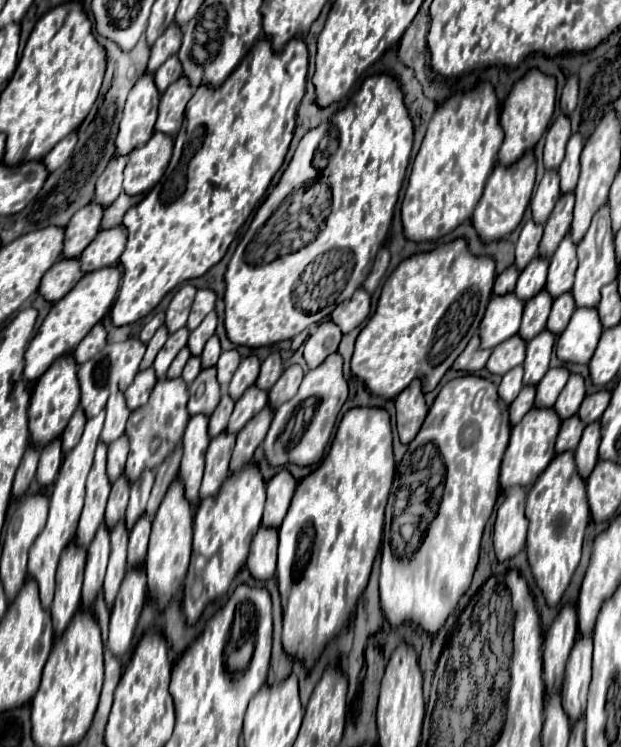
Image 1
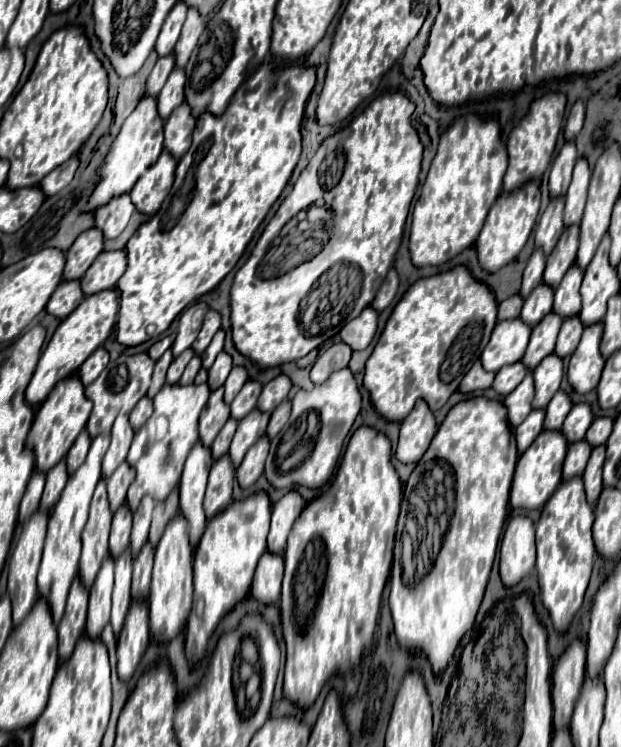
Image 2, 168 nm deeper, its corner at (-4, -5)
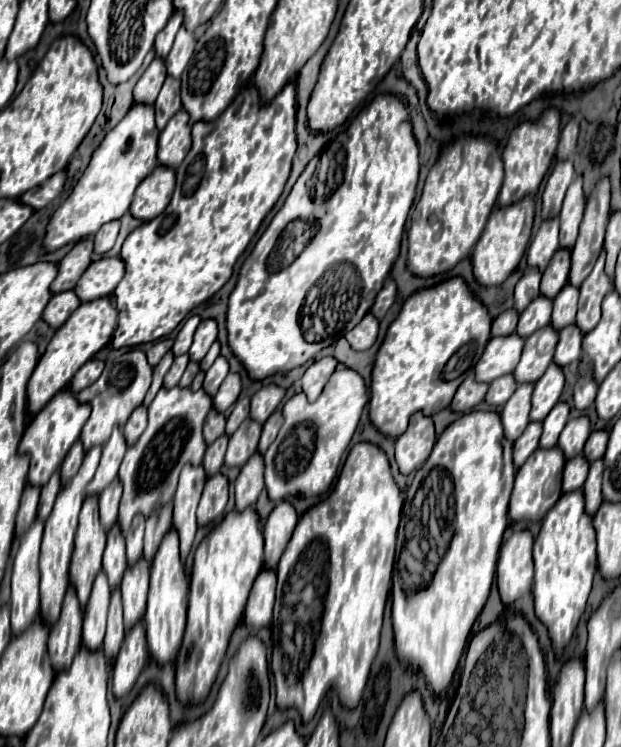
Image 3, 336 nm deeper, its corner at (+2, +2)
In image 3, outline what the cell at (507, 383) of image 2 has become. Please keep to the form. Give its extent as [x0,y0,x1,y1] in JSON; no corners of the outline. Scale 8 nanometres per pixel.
[486,374,518,406]

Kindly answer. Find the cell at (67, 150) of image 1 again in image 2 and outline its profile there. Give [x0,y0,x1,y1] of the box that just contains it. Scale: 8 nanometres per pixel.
[40,157,78,197]

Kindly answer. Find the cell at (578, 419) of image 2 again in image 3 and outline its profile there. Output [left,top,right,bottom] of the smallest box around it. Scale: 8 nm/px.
[558,414,590,458]

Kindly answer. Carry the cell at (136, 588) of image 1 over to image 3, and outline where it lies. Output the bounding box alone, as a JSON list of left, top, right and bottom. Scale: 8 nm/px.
[112,620,148,698]

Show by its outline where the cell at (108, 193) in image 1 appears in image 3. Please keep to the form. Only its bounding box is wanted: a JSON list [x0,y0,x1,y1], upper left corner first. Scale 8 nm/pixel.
[94,220,120,254]

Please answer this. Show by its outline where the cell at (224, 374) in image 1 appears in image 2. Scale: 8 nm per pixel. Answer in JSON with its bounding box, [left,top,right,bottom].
[224,367,248,405]

